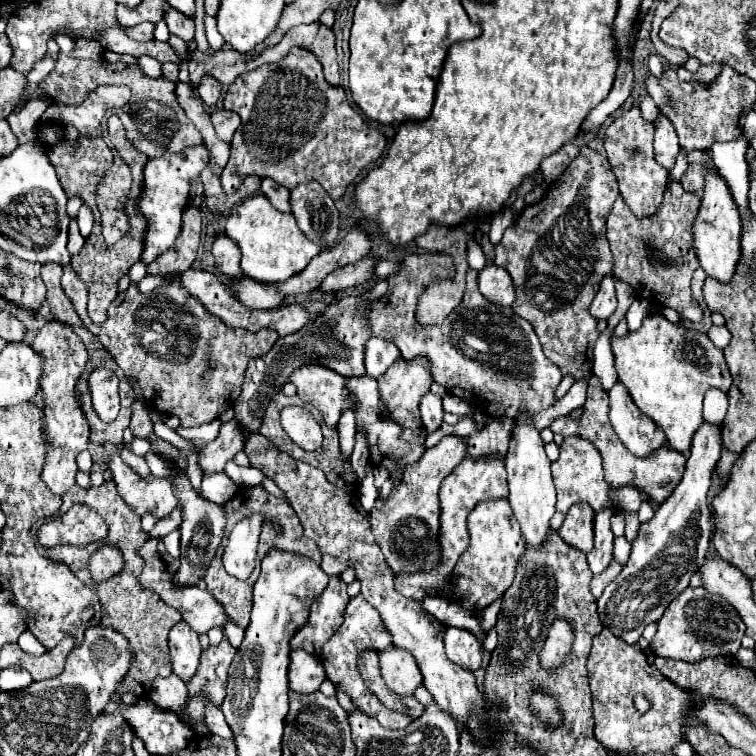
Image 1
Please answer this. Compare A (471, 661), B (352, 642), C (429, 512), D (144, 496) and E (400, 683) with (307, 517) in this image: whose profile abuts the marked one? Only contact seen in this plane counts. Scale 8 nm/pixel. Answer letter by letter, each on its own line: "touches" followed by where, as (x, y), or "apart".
A: touches (449, 658)
B: touches (379, 617)
C: touches (378, 544)
D: apart
E: touches (414, 660)

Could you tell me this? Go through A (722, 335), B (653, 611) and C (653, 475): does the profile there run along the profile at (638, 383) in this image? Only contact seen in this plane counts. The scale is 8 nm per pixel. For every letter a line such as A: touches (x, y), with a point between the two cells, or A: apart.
A: touches (712, 342)
B: touches (693, 436)
C: touches (677, 450)

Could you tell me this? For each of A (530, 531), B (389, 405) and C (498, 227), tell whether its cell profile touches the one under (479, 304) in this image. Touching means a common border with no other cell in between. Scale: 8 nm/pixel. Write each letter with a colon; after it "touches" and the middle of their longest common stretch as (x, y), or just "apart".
A: touches (523, 409)
B: touches (427, 364)
C: apart

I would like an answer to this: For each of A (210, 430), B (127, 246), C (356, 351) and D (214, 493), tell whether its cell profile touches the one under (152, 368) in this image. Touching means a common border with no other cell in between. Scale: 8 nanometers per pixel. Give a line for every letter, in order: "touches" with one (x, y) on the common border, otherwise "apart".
A: touches (204, 423)
B: touches (87, 298)
C: touches (246, 369)
D: apart

